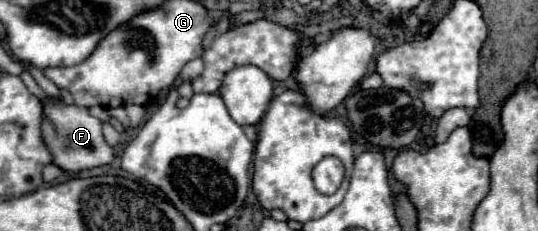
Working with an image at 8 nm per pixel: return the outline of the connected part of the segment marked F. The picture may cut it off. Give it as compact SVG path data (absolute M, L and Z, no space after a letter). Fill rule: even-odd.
M60 99L44 103L42 111L42 141L52 155L52 165L64 171L84 171L112 163L114 149L106 143L102 135L102 121L92 117L88 107L68 105Z

